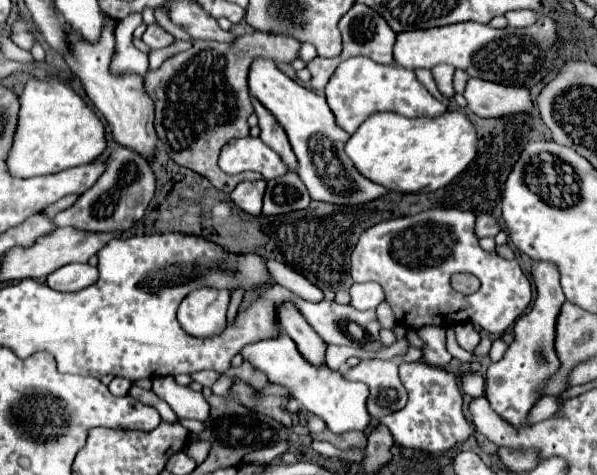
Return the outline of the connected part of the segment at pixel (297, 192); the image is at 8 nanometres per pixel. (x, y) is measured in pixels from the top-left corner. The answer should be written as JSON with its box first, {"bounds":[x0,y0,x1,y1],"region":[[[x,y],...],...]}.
{"bounds":[262,172,310,216],"region":[[[288,172],[280,178],[268,180],[262,214],[264,216],[286,214],[292,210],[308,208],[308,204],[310,204],[310,196],[308,196],[308,190],[304,188],[302,180],[298,178],[296,172]]]}

